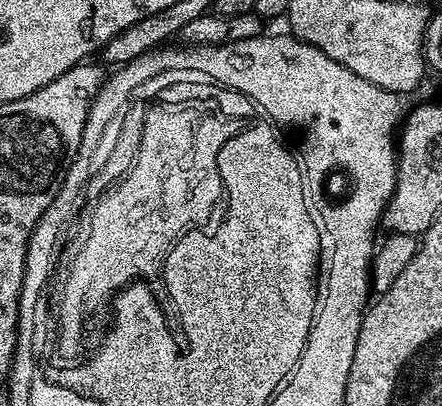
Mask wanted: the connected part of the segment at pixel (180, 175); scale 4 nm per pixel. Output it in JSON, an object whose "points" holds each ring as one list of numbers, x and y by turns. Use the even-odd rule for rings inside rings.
{"points":[[173,108,160,109,152,112,153,114,150,115,150,119,147,120,146,124,145,142,140,143,140,149,134,159,134,164,121,179,117,180,107,190,111,191,95,205,94,212,90,215,90,228,86,231,86,240,79,245,78,252,74,255,74,260,68,263,67,279,64,281,63,295,56,300,56,310,62,322,62,347,66,353,74,352,79,348,83,328,82,323,86,322,86,318,90,317,92,313,96,313,96,309,100,309,100,305,110,295,110,292,114,291,115,287,118,287,120,283,127,284,138,279,153,280,158,272,162,270,162,267,166,263,168,253,174,248,174,243,179,237,185,235,191,229,201,228,203,226,201,223,213,213,214,206,217,203,219,206,220,200,223,198,222,178,218,172,218,154,222,146,228,142,230,136,234,135,234,127,236,125,231,124,227,126,227,124,221,123,221,120,211,119,204,114,194,114,191,111,173,111]]}

